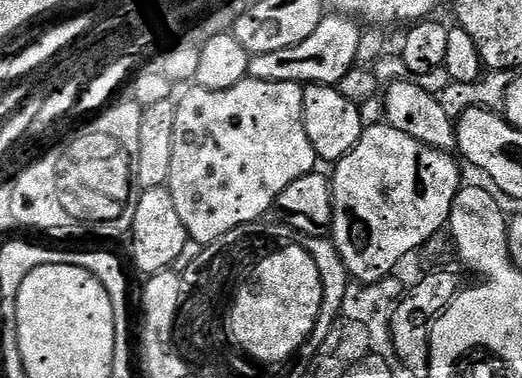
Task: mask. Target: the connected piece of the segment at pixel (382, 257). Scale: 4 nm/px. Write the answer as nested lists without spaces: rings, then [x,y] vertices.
[[[381,123],[381,125],[369,124],[354,148],[351,149],[343,159],[335,162],[334,169],[336,169],[336,174],[331,174],[330,177],[332,182],[332,227],[330,230],[330,239],[336,244],[336,249],[340,253],[340,258],[344,261],[344,265],[348,268],[349,274],[351,274],[357,282],[370,285],[389,276],[389,274],[395,270],[392,268],[394,268],[403,257],[410,256],[415,249],[416,252],[423,250],[424,244],[428,242],[435,233],[441,232],[441,230],[447,226],[448,216],[452,210],[456,193],[462,187],[462,165],[459,160],[456,162],[452,156],[453,154],[451,152],[442,149],[432,149],[428,145],[424,145],[418,139],[406,135],[406,131],[398,131],[390,124]]]

